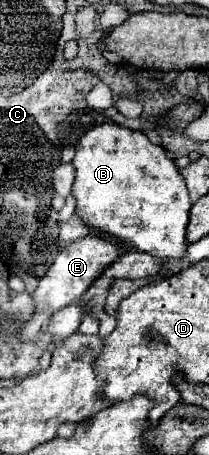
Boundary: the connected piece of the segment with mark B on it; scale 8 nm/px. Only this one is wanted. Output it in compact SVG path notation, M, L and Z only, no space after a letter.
M103 122L87 130L75 148L77 154L73 166L77 178L73 184L73 196L77 200L77 216L81 216L93 230L105 232L141 252L183 260L187 256L187 222L193 202L175 160L167 156L165 148L153 144L145 132L129 130L115 122Z

